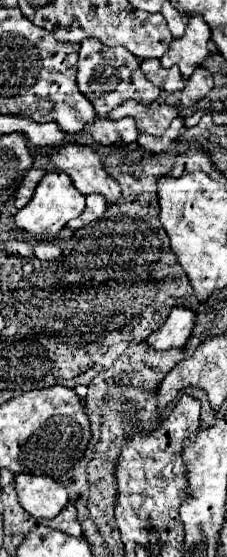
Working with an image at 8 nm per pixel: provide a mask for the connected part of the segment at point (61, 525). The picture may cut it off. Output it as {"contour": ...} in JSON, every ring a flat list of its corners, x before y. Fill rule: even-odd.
{"contour":[[68,505,60,515,56,515,56,519,38,519,38,523,58,529,62,533,68,533,72,537,82,537,82,529,76,519,76,509,72,505]]}

